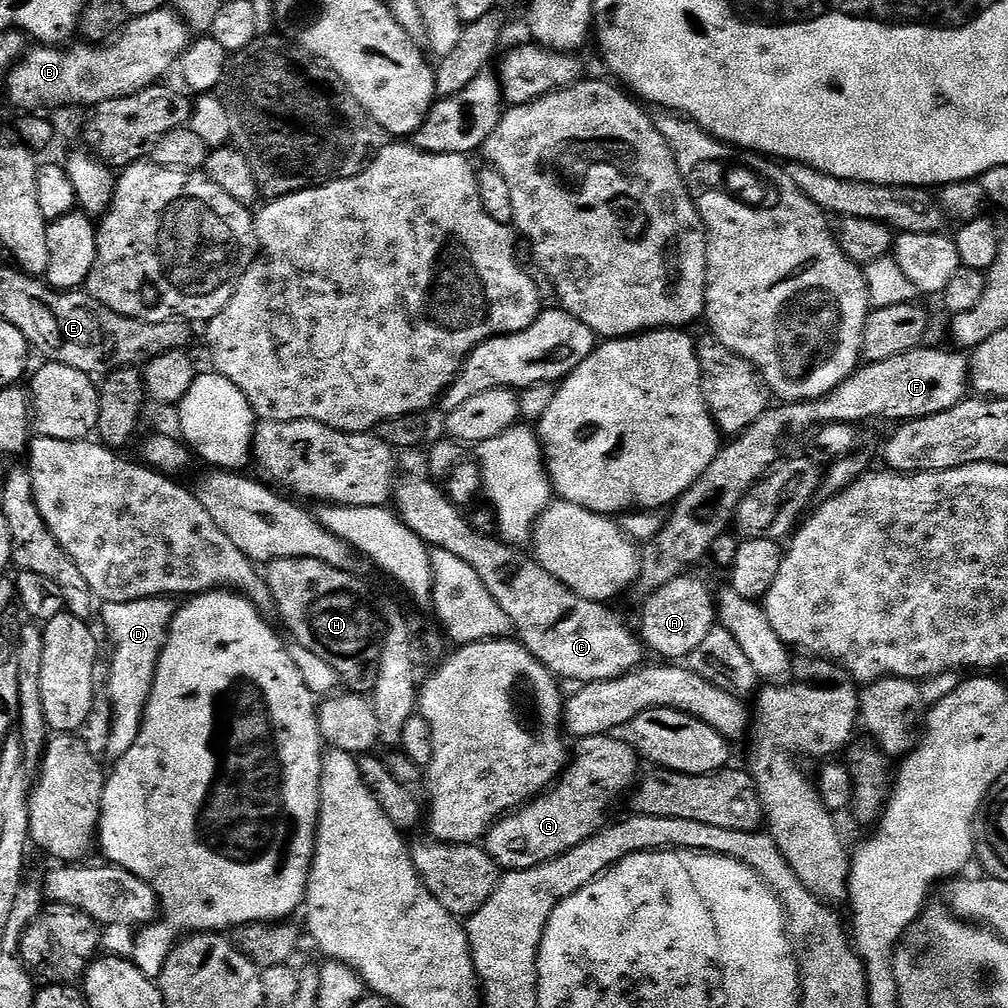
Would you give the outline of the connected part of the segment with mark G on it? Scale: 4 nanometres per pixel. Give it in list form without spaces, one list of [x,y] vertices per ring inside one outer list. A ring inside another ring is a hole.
[[[615,735],[591,736],[579,741],[560,773],[555,784],[547,792],[541,792],[535,800],[523,808],[500,817],[491,825],[482,847],[501,869],[521,872],[539,864],[550,862],[586,842],[609,823],[608,811],[612,803],[637,783],[636,760],[638,753],[627,739],[615,740]]]

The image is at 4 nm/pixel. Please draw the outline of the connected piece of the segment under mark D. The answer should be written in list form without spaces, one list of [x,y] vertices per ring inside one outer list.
[[[168,598],[104,604],[104,624],[112,631],[112,665],[108,668],[108,700],[112,703],[112,725],[108,728],[109,761],[115,762],[138,742],[144,711],[156,673],[156,663],[168,637],[168,625],[177,605]]]

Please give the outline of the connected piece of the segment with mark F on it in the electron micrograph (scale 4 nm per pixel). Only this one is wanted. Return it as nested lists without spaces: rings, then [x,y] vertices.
[[[921,346],[910,350],[906,354],[898,354],[894,358],[886,358],[886,362],[865,363],[856,369],[846,382],[842,382],[830,394],[826,394],[817,400],[793,400],[791,402],[780,402],[770,406],[739,436],[729,439],[720,449],[720,453],[706,466],[702,478],[690,486],[680,495],[674,507],[667,513],[666,519],[660,525],[660,532],[654,534],[652,540],[643,541],[639,549],[640,573],[636,575],[634,592],[640,598],[653,596],[662,586],[674,582],[678,577],[685,575],[700,559],[711,553],[714,542],[725,535],[733,527],[736,518],[736,507],[742,502],[742,498],[753,488],[759,480],[763,480],[777,464],[781,463],[784,451],[791,446],[792,440],[799,436],[807,437],[813,430],[821,428],[824,424],[855,424],[863,425],[863,420],[896,420],[895,422],[907,422],[926,418],[934,414],[942,414],[946,410],[954,410],[963,400],[969,399],[970,381],[968,378],[969,357],[963,351],[951,350],[947,352],[944,348],[928,348]]]

